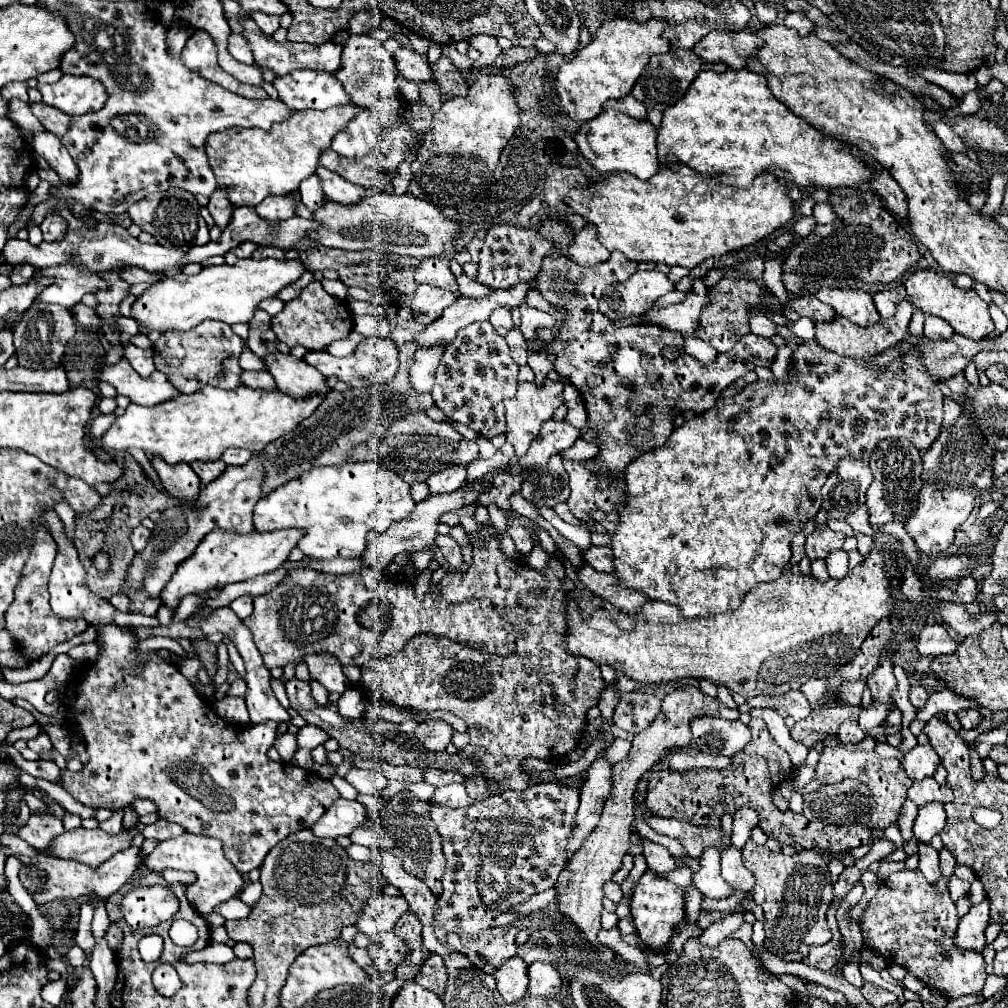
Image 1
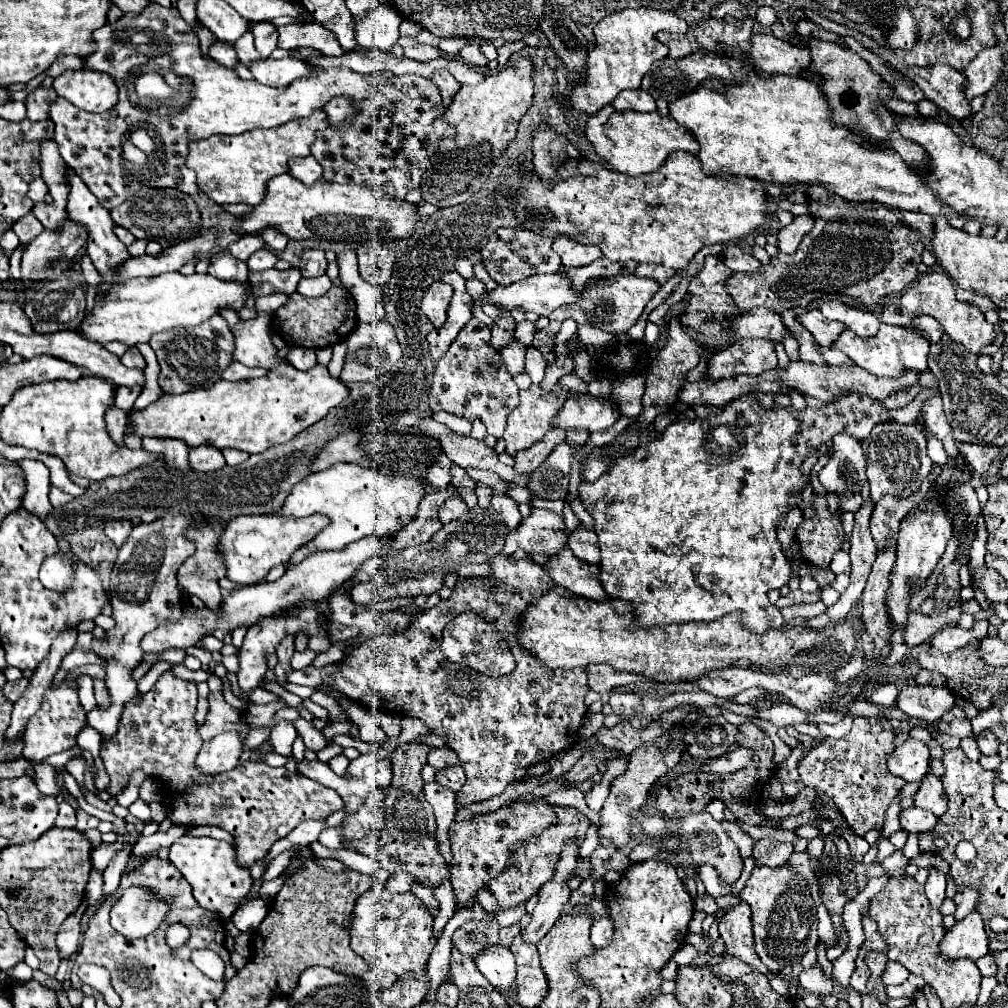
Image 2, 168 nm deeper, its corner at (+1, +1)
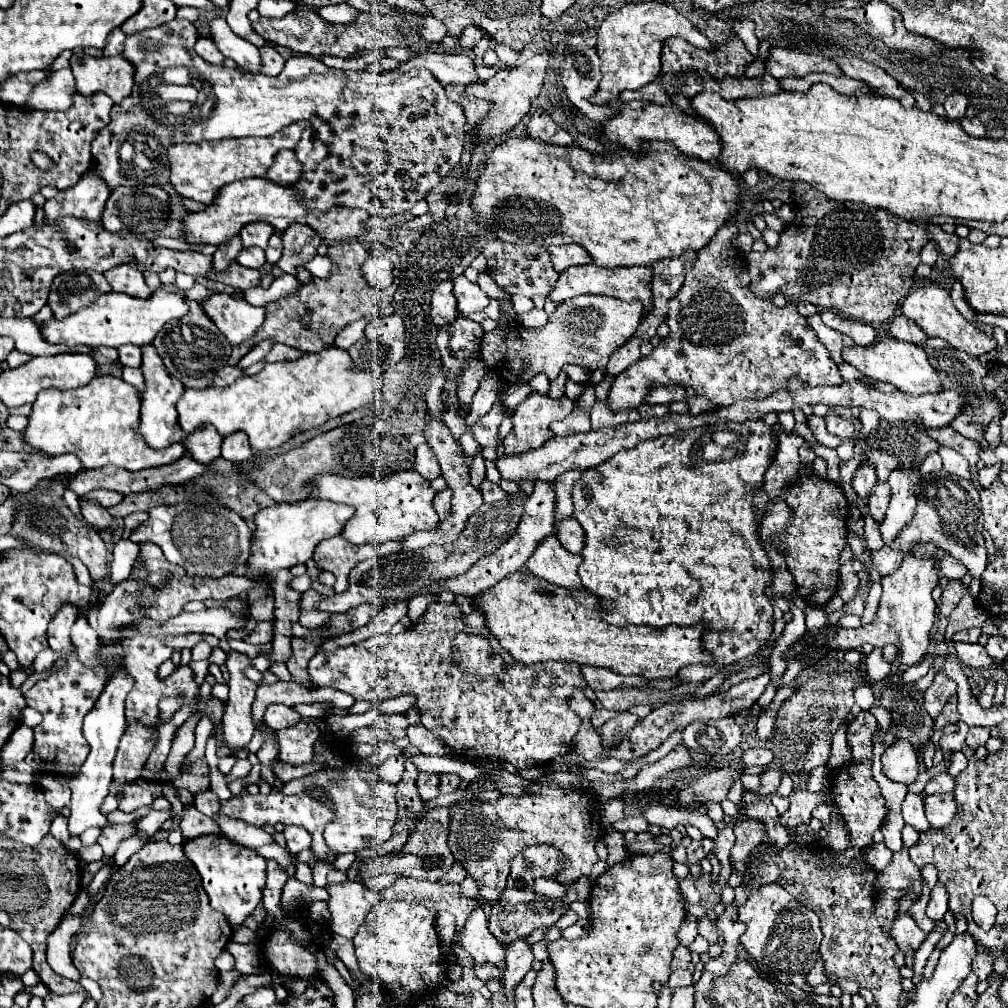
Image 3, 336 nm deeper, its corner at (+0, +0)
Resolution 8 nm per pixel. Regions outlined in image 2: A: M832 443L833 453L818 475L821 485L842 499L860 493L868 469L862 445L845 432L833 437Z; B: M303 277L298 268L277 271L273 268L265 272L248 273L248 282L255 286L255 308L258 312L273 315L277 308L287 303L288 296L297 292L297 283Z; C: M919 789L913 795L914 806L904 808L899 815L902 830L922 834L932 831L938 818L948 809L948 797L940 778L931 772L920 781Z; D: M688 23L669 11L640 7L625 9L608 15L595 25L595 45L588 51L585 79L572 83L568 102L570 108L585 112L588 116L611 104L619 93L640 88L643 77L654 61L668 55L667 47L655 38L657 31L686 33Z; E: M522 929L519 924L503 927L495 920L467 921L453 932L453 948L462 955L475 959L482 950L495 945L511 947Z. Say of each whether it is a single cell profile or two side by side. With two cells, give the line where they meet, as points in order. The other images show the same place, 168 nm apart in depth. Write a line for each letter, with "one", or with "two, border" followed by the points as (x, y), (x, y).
A: one
B: two, border (256, 296), (272, 292), (282, 292), (287, 296)
C: two, border (913, 806), (924, 808), (938, 817)
D: one
E: one

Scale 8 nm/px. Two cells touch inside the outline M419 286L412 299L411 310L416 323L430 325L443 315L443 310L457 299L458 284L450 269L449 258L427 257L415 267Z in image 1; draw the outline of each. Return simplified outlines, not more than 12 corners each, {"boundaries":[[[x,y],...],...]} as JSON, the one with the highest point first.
{"boundaries":[[[427,257],[415,267],[417,283],[458,292],[449,258]],[[419,283],[411,310],[430,325],[457,299],[443,288]]]}

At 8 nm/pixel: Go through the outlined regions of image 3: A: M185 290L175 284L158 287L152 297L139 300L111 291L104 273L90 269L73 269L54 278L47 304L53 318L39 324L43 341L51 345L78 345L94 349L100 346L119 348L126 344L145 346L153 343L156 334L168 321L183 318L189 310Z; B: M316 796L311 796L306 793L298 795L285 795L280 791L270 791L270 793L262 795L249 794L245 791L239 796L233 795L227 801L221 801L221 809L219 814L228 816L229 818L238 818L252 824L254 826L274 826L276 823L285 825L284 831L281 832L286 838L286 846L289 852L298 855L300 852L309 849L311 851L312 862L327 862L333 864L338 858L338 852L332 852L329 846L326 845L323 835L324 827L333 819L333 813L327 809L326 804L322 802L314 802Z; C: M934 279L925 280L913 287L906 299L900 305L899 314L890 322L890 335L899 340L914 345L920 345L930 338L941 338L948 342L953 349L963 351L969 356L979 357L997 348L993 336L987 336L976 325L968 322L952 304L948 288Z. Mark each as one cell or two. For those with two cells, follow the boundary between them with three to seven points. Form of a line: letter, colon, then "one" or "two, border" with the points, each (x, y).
A: two, border (110, 291), (103, 292), (88, 304), (73, 310), (61, 318), (53, 318)
B: two, border (285, 825), (300, 825), (309, 834), (309, 848)
C: two, border (899, 315), (904, 315), (911, 319), (927, 338)

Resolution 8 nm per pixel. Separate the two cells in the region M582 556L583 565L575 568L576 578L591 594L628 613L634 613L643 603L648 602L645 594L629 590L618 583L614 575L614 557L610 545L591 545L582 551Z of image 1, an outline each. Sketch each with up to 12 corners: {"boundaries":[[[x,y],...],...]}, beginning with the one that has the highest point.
{"boundaries":[[[611,546],[582,551],[583,563],[598,572],[614,573]],[[587,563],[576,578],[591,594],[634,613],[645,594],[621,586],[614,573]]]}

